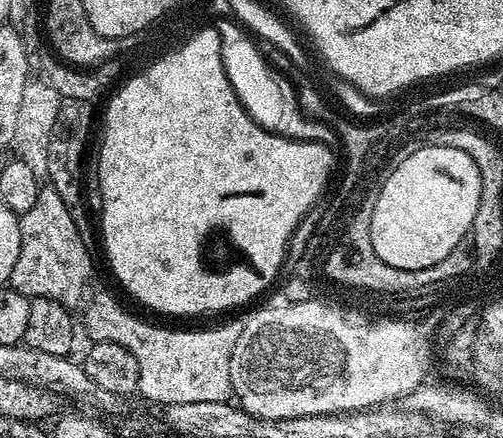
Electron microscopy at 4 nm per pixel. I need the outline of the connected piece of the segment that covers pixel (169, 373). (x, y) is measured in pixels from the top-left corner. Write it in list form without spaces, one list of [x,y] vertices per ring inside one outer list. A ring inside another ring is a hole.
[[[99,294],[91,303],[86,303],[87,311],[81,318],[81,326],[87,329],[91,342],[112,342],[121,344],[133,352],[137,359],[137,368],[141,371],[138,393],[144,394],[151,402],[159,402],[160,407],[169,404],[198,404],[201,400],[226,402],[232,397],[229,376],[230,353],[233,352],[234,342],[242,330],[243,322],[227,322],[216,330],[166,330],[163,326],[154,326],[135,314],[130,314],[121,303],[107,294]]]

